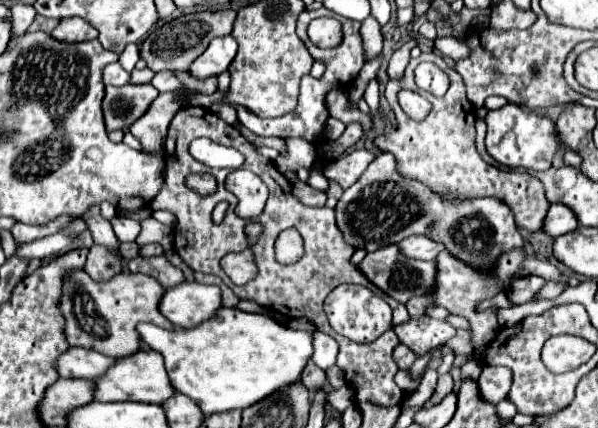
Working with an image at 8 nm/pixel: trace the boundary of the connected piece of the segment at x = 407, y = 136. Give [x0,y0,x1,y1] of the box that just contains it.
[374,53,550,231]

